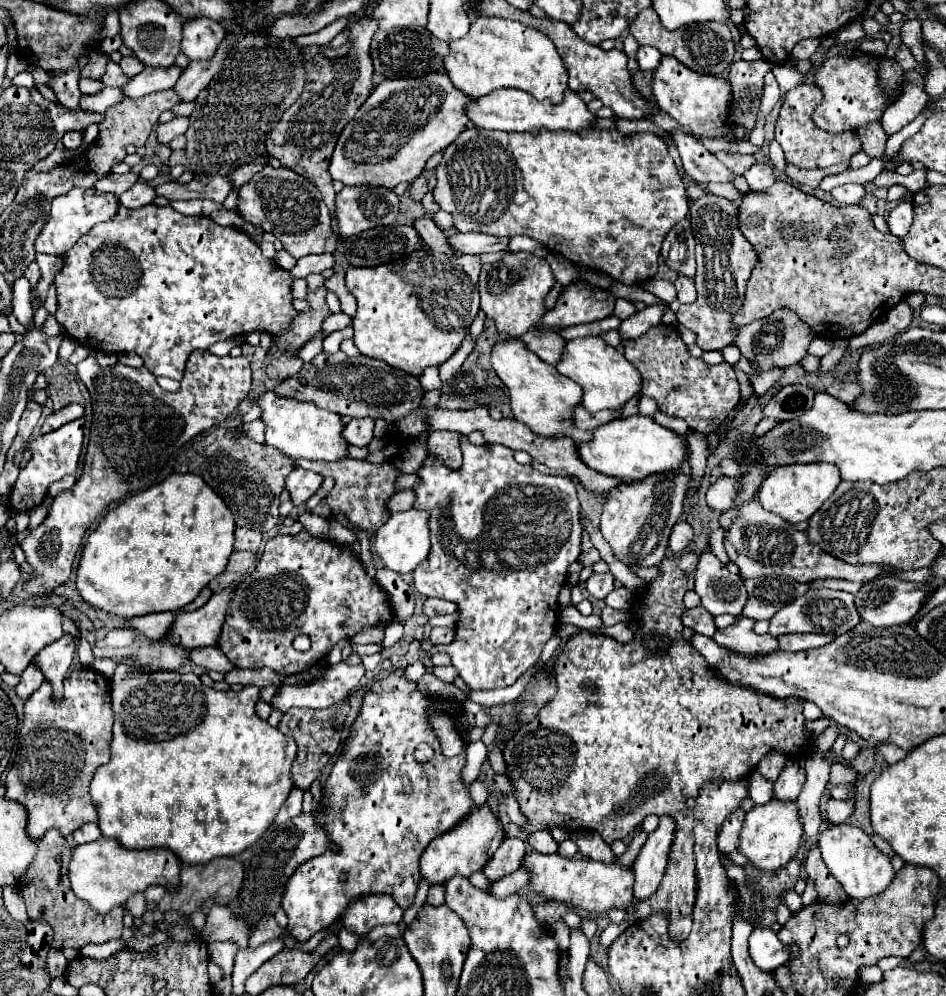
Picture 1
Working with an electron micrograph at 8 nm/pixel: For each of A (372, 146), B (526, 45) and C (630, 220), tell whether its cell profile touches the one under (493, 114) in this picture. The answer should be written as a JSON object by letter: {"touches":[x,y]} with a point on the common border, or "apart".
{"A":{"touches":[467,110]},"B":{"touches":[525,91]},"C":{"touches":[534,130]}}

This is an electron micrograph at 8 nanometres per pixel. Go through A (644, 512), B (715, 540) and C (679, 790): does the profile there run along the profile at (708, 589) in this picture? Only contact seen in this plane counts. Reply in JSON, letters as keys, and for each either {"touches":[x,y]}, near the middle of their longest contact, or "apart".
{"A":"apart","B":{"touches":[718,558]},"C":{"touches":[695,570]}}

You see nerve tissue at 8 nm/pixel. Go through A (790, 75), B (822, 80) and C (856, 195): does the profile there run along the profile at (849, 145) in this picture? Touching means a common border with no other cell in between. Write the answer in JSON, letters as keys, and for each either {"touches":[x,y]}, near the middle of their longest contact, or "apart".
{"A":{"touches":[794,87]},"B":{"touches":[815,108]},"C":"apart"}

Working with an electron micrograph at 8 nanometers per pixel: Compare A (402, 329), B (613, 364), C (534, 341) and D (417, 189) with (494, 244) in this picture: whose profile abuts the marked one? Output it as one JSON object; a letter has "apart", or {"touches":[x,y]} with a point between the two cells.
{"A":{"touches":[467,253]},"B":"apart","C":"apart","D":"apart"}

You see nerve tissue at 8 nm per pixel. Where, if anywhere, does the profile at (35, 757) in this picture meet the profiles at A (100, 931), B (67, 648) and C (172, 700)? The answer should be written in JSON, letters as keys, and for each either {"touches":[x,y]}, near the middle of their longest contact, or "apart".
{"A":{"touches":[56,830]},"B":{"touches":[63,690]},"C":{"touches":[109,756]}}

